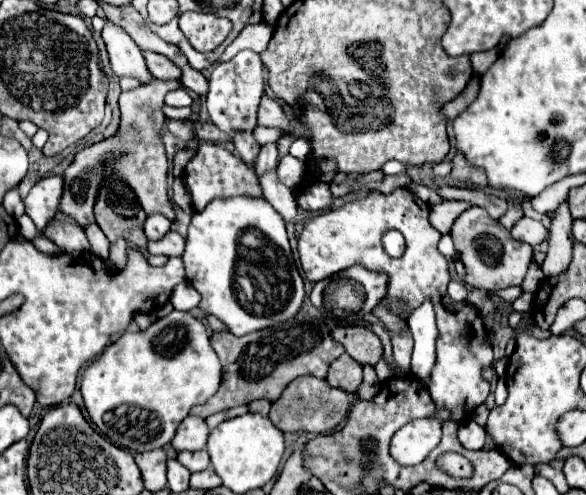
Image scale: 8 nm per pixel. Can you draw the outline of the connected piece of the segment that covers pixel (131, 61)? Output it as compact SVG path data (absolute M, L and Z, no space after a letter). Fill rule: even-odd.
M106 22L100 36L102 36L106 50L108 50L110 68L116 76L134 76L142 84L148 80L154 80L152 76L148 76L148 68L144 64L142 50L120 26Z

